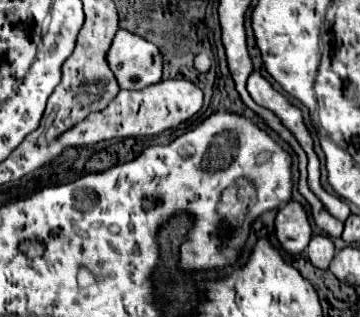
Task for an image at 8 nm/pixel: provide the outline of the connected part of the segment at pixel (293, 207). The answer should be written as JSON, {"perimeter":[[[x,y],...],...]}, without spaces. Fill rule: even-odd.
{"perimeter":[[[287,202],[275,218],[275,236],[287,254],[299,254],[311,240],[311,224],[307,212],[297,202]]]}

